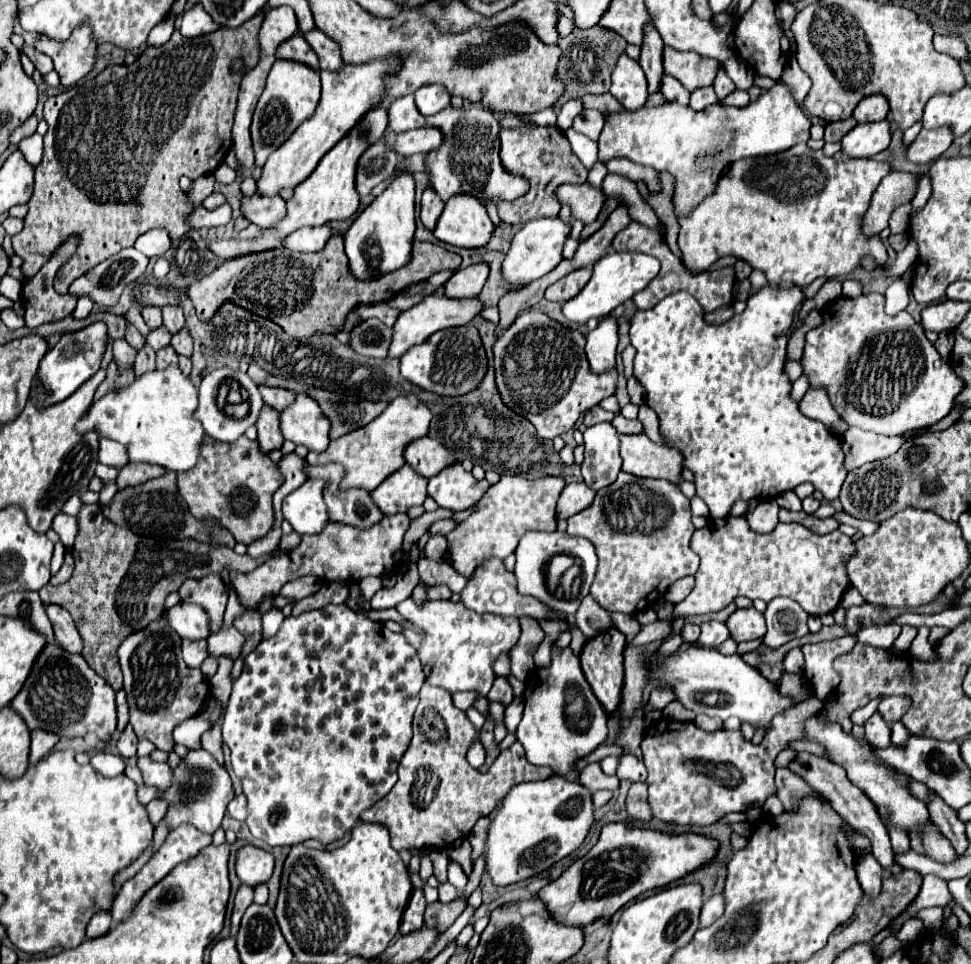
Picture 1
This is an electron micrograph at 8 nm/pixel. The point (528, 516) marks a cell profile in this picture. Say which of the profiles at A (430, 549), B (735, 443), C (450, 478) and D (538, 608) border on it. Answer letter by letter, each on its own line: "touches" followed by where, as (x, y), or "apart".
A: touches (447, 545)
B: apart
C: touches (483, 494)
D: touches (483, 560)

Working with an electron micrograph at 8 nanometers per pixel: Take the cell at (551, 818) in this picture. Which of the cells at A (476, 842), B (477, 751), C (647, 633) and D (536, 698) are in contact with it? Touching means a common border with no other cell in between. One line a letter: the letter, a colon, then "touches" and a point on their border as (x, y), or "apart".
A: touches (487, 836)
B: apart
C: apart
D: touches (565, 778)

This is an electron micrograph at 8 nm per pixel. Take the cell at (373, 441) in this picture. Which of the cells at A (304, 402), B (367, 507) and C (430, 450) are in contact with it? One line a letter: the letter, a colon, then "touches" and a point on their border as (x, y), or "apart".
A: touches (321, 451)
B: touches (343, 475)
C: touches (408, 444)

